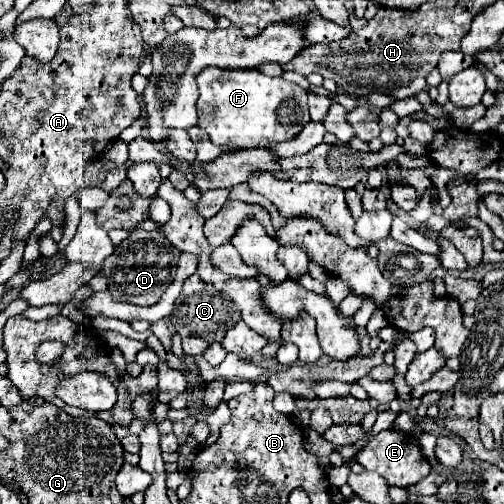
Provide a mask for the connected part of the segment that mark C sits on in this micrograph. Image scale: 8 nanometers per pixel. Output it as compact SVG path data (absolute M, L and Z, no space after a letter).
M193 274L191 278L187 278L183 282L183 292L175 304L175 312L169 316L175 332L181 334L181 338L185 336L203 336L207 342L213 340L221 340L223 338L223 330L229 330L235 322L241 320L239 310L235 310L235 304L231 302L231 298L223 296L223 292L215 290L209 284L203 284L203 280Z

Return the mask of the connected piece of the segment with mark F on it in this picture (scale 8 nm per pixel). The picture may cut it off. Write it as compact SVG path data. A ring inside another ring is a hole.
M207 68L197 78L199 100L199 126L209 134L211 142L223 146L225 150L243 150L243 148L261 148L271 142L283 142L299 134L305 122L309 122L307 110L307 92L283 78L271 78L261 74L259 70L221 70L221 68Z

